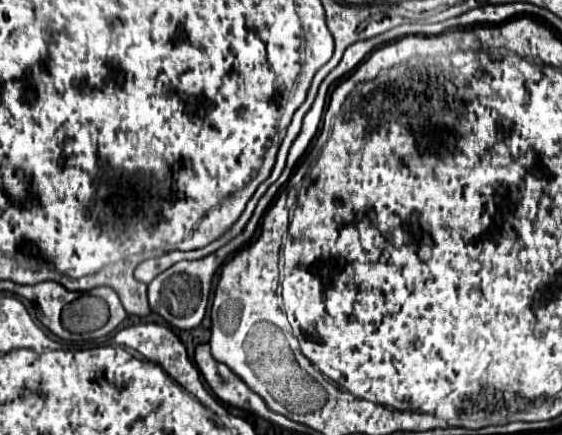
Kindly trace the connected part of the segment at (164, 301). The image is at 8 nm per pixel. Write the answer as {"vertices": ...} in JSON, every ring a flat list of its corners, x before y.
{"vertices":[[233,238,229,244,225,244,223,248,219,248,217,252,201,258,201,260,193,260,193,262,177,262,171,268,167,268,165,272,161,272,151,284,149,284,149,306,153,312,157,312,169,326,177,328,177,330,193,330,201,324,205,310,207,310,207,298,211,292,211,280,217,272,217,268,227,260,227,256,231,256,233,252,237,252,241,246,245,244,245,240,237,240]]}

